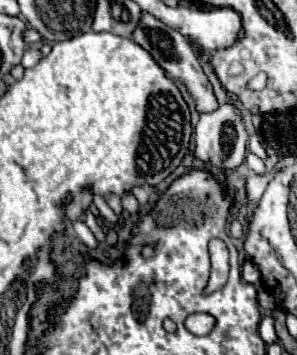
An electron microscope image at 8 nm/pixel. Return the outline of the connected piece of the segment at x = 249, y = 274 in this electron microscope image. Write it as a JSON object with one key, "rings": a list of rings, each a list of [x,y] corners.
{"rings":[[[246,261],[242,265],[242,277],[248,283],[255,283],[260,280],[259,269],[251,261]]]}

